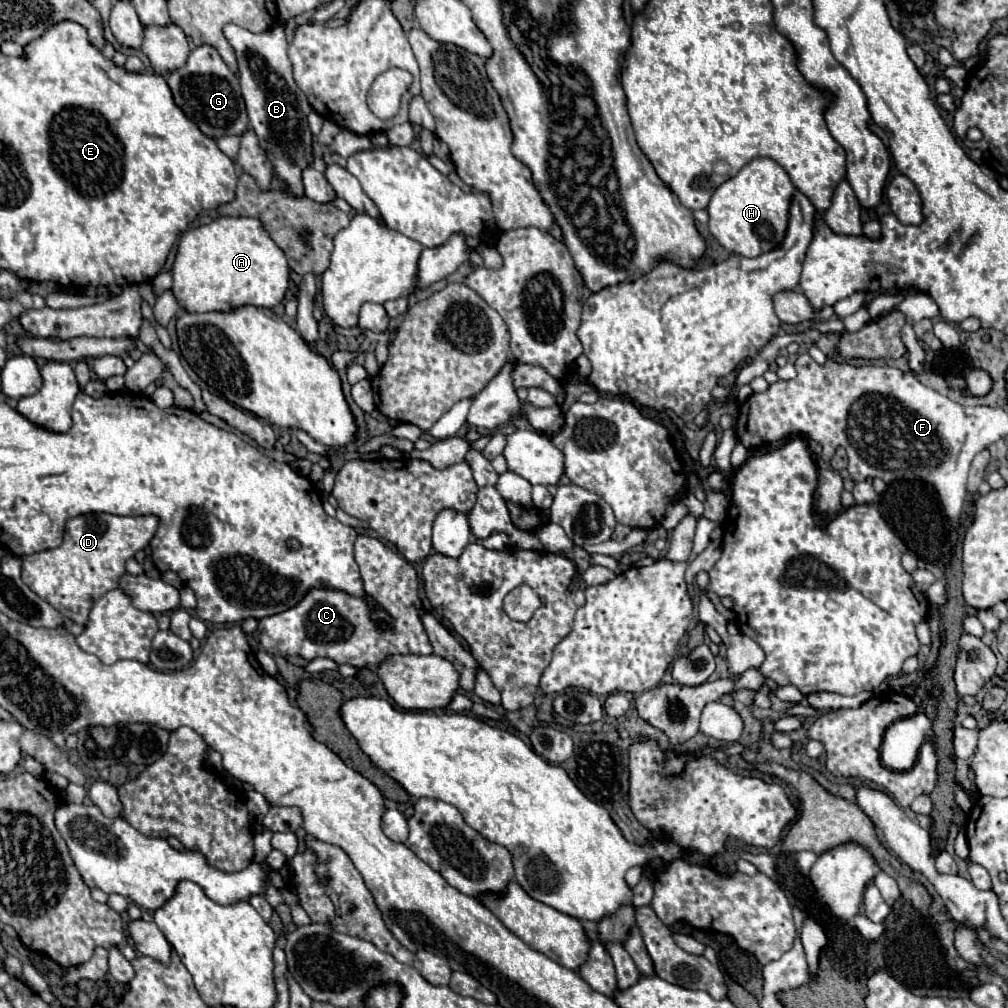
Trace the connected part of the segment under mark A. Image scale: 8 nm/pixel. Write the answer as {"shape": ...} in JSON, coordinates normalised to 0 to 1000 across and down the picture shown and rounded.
{"shape":[[[216,215],[208,223],[187,227],[179,235],[171,261],[171,291],[187,311],[230,309],[242,303],[270,307],[284,293],[286,269],[282,251],[266,237],[256,217]]]}

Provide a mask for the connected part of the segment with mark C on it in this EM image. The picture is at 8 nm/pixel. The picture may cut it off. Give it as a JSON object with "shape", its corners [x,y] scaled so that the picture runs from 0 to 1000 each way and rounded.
{"shape":[[[355,531],[353,559],[357,559],[357,570],[363,588],[367,588],[373,598],[385,606],[391,614],[387,626],[377,626],[367,614],[367,604],[361,594],[349,592],[341,586],[329,584],[310,584],[298,600],[256,616],[256,636],[268,650],[298,650],[304,656],[313,652],[325,652],[333,658],[343,658],[353,664],[373,662],[383,650],[409,648],[427,650],[429,640],[417,618],[419,598],[415,594],[415,570],[411,563],[391,549],[387,543],[377,539],[373,533]]]}

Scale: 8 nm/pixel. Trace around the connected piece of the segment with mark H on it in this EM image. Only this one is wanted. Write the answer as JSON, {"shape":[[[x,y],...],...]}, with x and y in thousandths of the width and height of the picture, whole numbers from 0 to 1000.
{"shape":[[[754,156],[734,168],[734,172],[716,182],[702,203],[704,231],[724,251],[736,255],[752,255],[776,243],[782,227],[784,201],[790,188],[782,172],[766,158]]]}

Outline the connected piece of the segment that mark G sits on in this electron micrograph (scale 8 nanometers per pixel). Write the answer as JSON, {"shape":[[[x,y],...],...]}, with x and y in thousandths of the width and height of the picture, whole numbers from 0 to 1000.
{"shape":[[[208,45],[194,47],[185,64],[165,76],[171,88],[173,102],[183,110],[183,114],[208,138],[218,138],[222,134],[240,134],[246,128],[246,114],[242,98],[238,94],[238,82],[234,74],[220,61],[218,53]]]}

